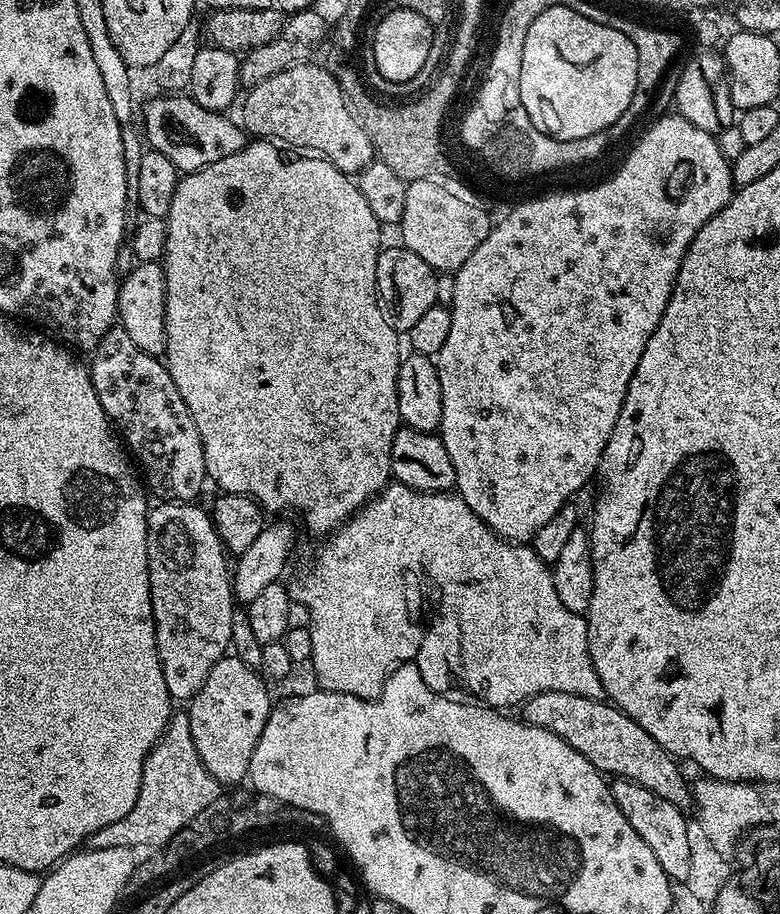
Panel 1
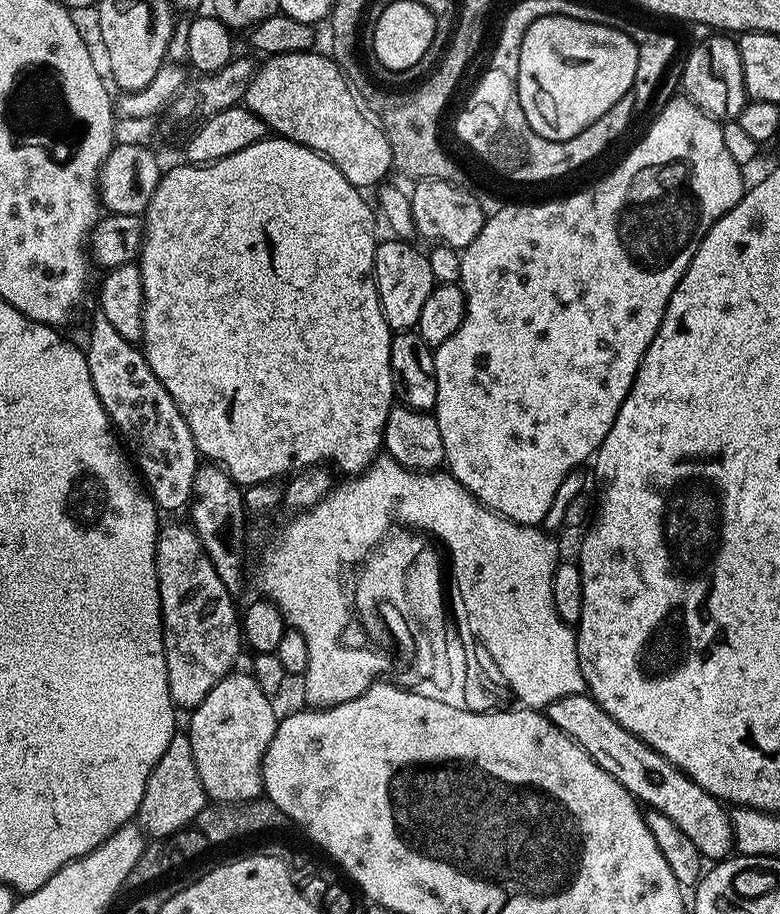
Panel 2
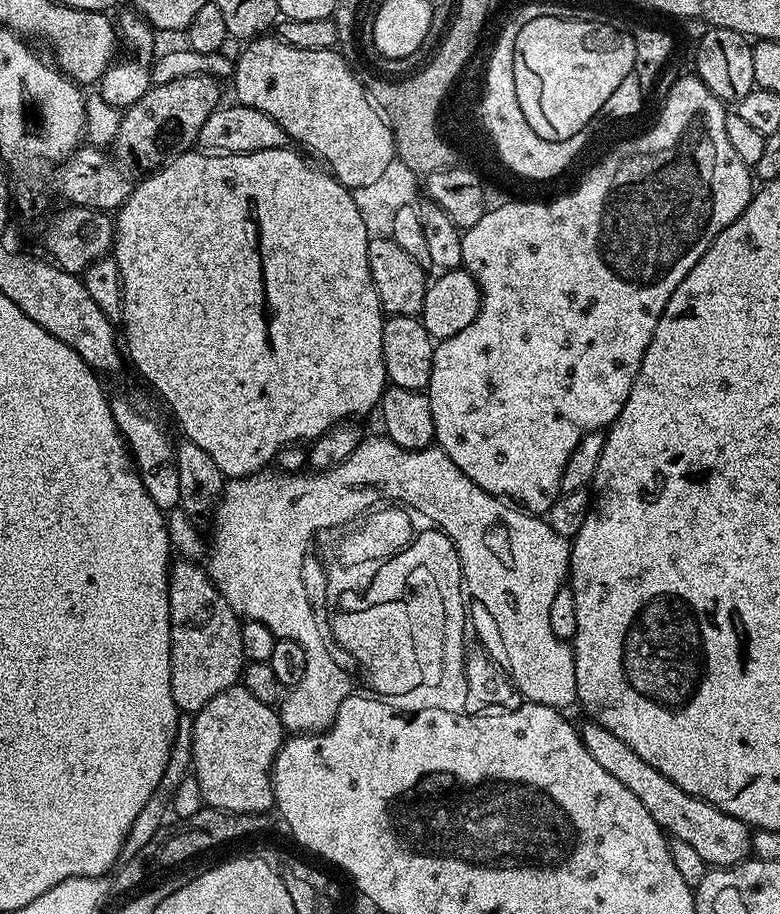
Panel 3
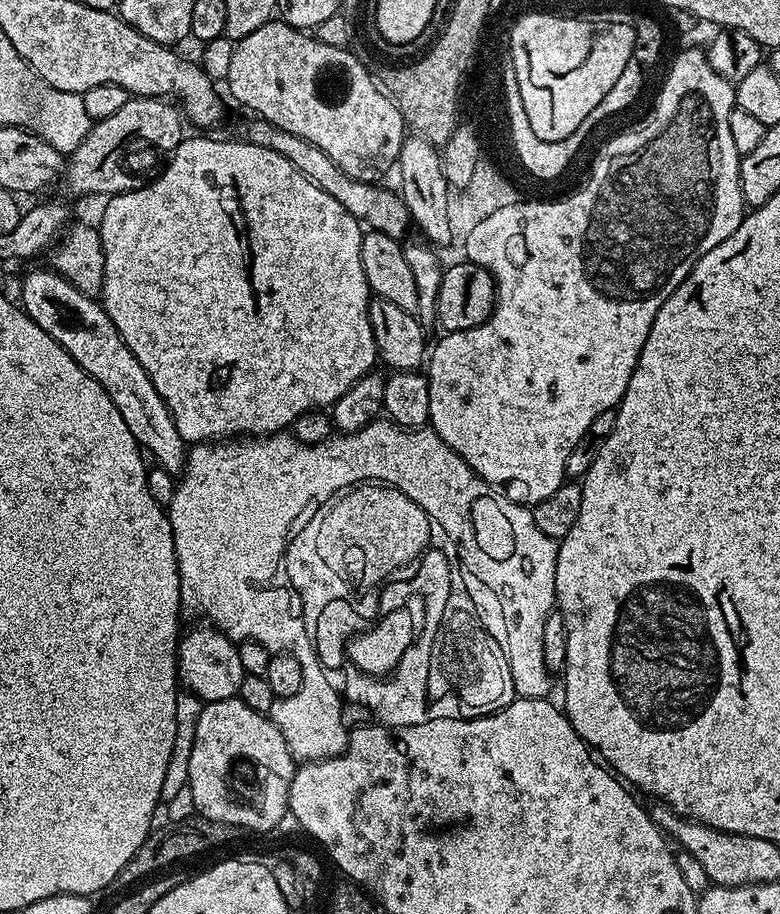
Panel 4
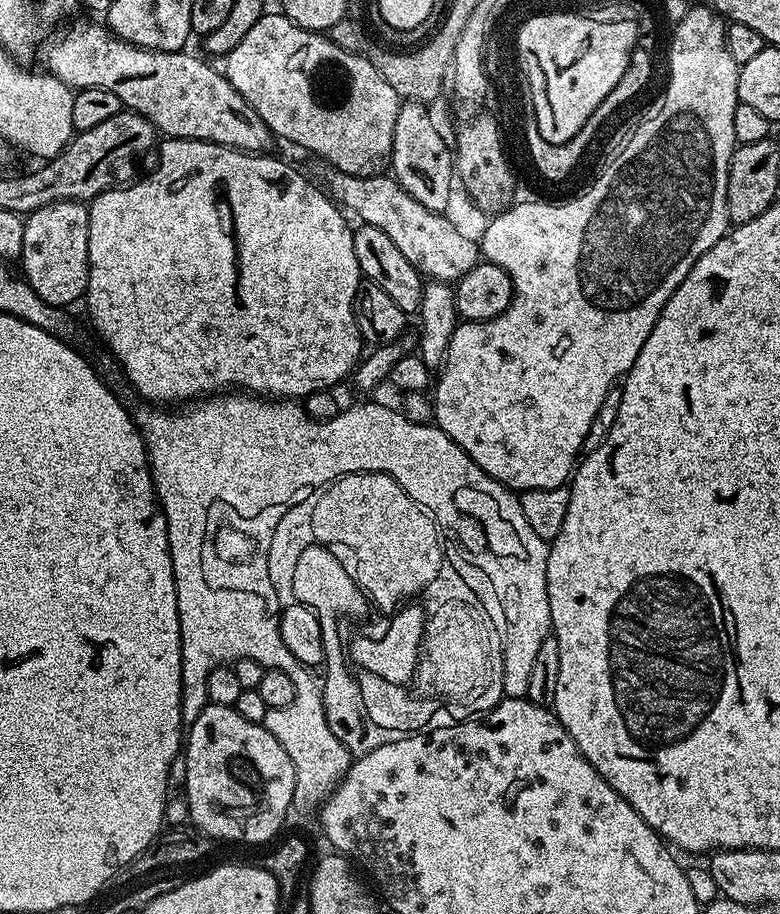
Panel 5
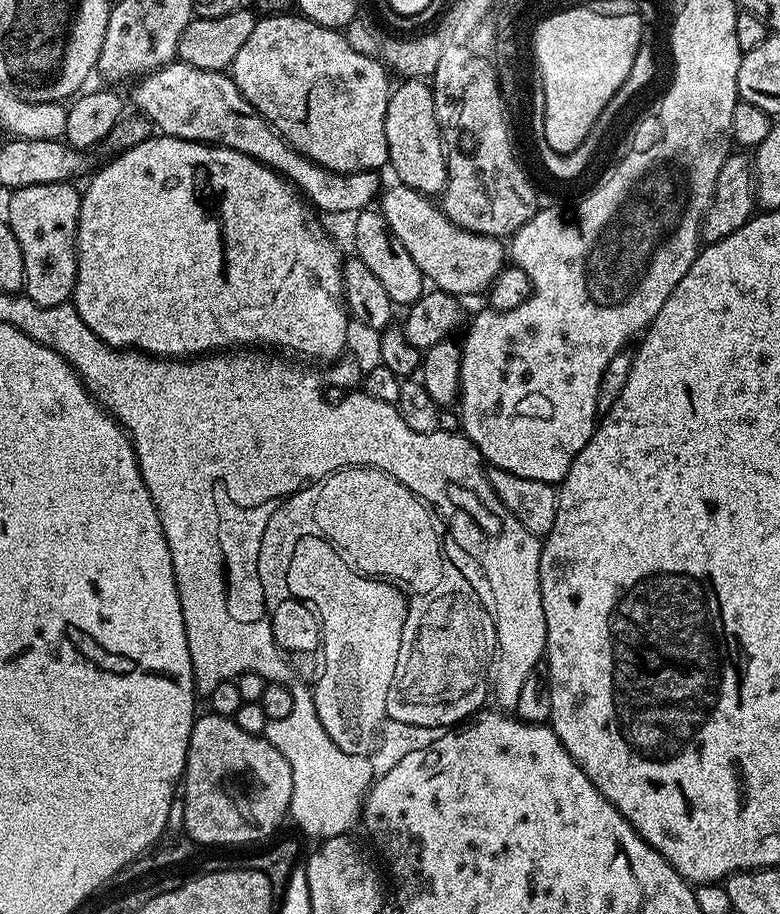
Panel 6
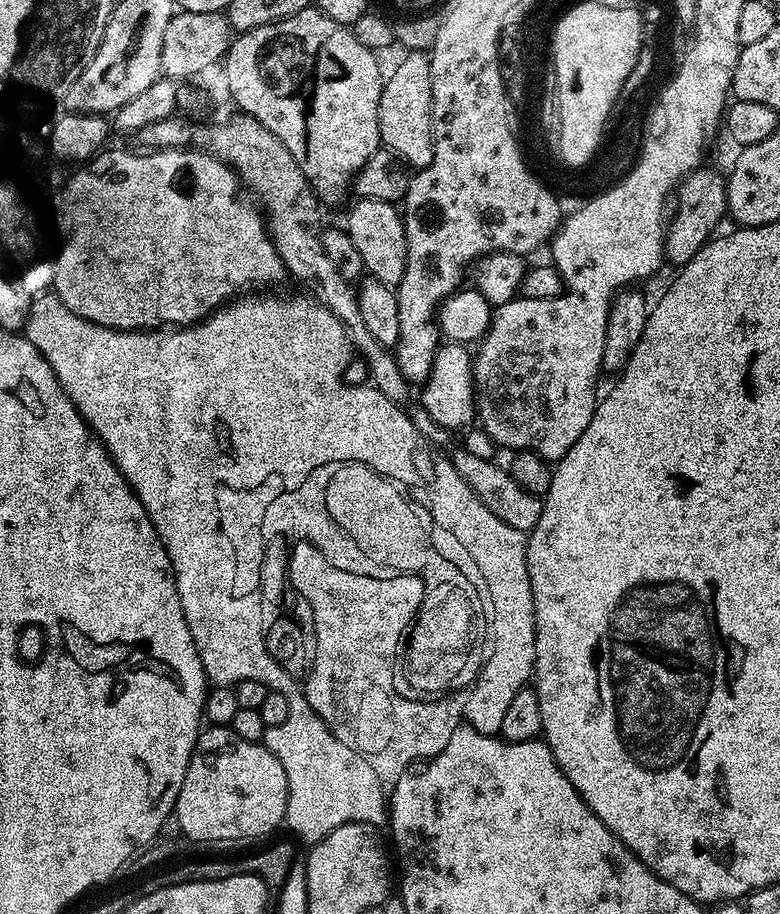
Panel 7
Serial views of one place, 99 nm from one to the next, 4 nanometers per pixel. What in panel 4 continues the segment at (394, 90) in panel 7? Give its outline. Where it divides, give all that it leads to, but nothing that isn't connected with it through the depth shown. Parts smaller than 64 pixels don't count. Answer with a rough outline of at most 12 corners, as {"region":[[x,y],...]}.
{"region":[[407,137],[397,160],[409,219],[451,245],[439,149]]}

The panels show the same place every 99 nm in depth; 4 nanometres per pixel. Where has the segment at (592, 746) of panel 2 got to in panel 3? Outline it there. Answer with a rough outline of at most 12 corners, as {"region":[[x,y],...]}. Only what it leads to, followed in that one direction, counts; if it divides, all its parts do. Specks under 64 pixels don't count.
{"region":[[602,726],[579,733],[669,837],[712,868],[749,859],[748,825],[638,758]]}

